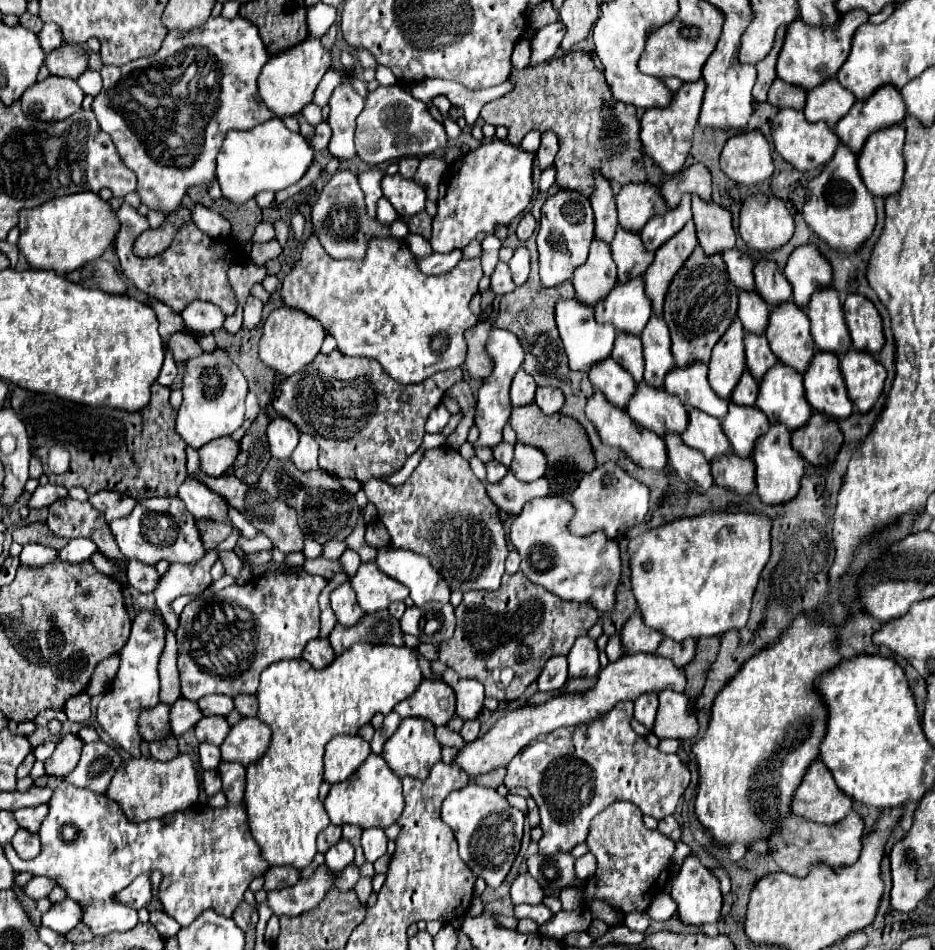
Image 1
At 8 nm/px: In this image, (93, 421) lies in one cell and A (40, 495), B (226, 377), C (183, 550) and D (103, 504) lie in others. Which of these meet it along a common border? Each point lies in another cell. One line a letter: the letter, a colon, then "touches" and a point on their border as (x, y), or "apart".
A: touches (59, 484)
B: touches (176, 430)
C: touches (144, 498)
D: touches (115, 490)

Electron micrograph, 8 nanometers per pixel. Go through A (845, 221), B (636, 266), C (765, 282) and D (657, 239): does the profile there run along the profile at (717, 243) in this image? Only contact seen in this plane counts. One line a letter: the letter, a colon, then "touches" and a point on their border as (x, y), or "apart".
A: apart
B: apart
C: apart
D: touches (691, 206)

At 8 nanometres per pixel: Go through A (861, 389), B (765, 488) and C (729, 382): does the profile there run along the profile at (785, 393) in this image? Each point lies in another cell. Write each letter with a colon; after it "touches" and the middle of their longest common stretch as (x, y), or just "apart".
A: apart
B: touches (783, 424)
C: apart

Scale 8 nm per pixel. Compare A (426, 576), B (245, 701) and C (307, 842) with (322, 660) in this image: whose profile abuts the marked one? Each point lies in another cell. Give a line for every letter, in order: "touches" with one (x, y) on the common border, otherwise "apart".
A: apart
B: apart
C: touches (317, 667)

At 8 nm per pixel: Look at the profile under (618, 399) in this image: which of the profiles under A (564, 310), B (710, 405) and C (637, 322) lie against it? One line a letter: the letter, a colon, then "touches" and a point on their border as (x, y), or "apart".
A: touches (598, 361)
B: apart
C: apart

